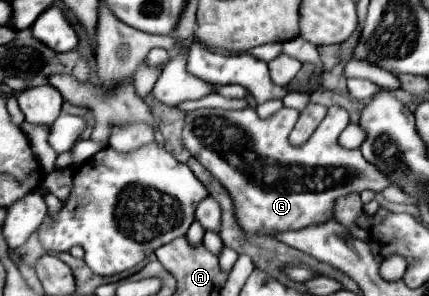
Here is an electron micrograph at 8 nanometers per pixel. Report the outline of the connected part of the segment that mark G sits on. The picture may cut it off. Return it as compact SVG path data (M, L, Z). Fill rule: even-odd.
M247 106L245 110L239 112L229 112L221 108L199 108L185 116L183 126L185 148L201 162L203 168L207 168L227 188L233 200L237 224L245 234L277 236L279 232L285 230L301 230L307 226L315 226L321 224L323 220L333 218L335 200L339 200L341 196L361 194L363 190L383 192L387 186L393 186L391 180L387 180L387 176L383 176L383 172L375 168L375 164L363 160L359 150L345 150L337 144L339 134L349 124L347 110L331 106L323 122L313 132L313 136L301 146L289 144L289 132L293 122L295 112L291 108L279 110L279 114L275 114L269 120L261 120L253 106Z

